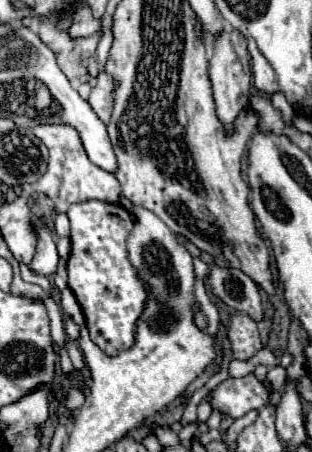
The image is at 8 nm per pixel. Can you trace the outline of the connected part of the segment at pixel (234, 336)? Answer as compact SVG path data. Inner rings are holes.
M234 314L232 316L232 326L230 326L228 338L232 342L234 358L238 358L238 360L246 360L262 348L256 322L248 314Z

